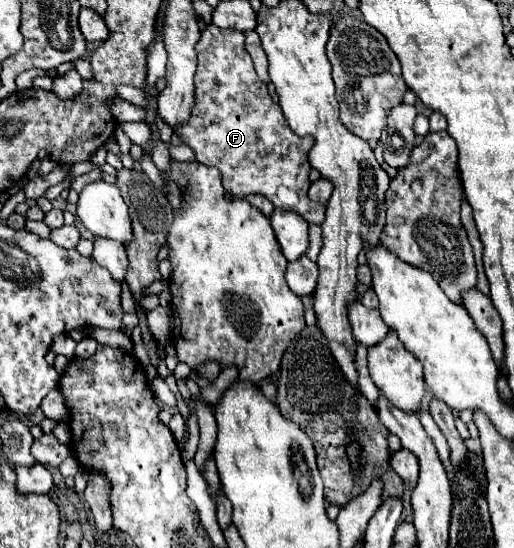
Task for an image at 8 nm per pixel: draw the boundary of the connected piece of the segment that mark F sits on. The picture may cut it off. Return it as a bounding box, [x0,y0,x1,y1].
[173,24,325,224]

